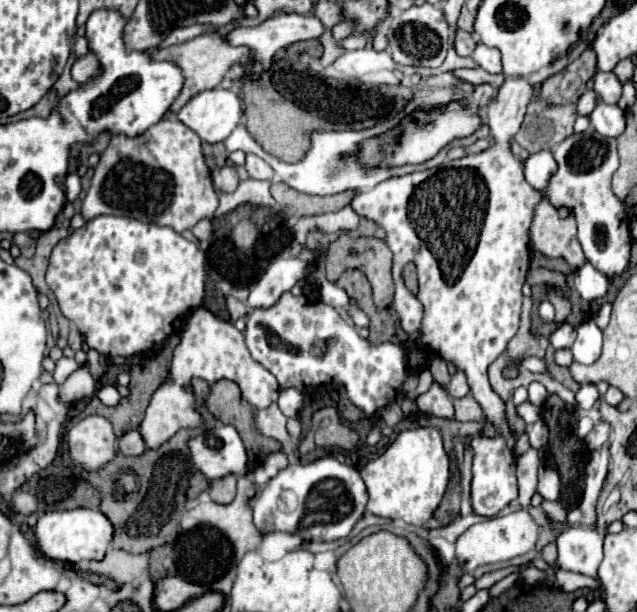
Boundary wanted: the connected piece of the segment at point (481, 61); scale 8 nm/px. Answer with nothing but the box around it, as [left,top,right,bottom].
[472,42,502,74]

